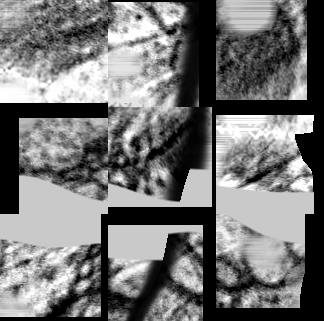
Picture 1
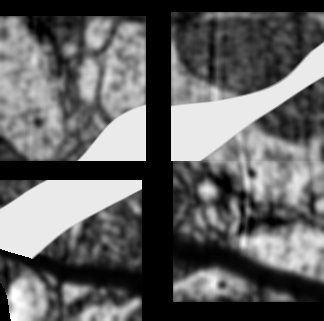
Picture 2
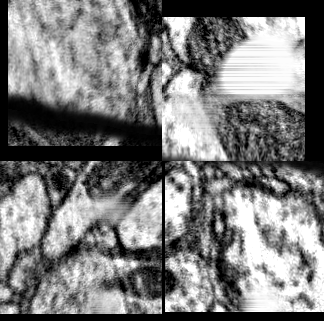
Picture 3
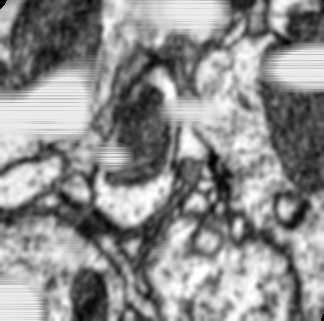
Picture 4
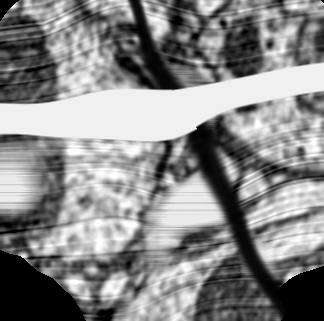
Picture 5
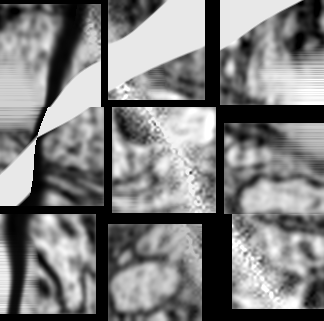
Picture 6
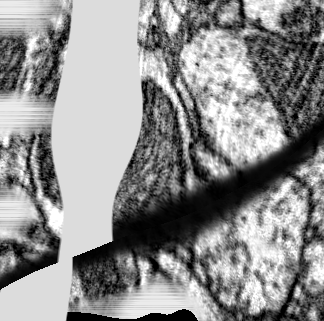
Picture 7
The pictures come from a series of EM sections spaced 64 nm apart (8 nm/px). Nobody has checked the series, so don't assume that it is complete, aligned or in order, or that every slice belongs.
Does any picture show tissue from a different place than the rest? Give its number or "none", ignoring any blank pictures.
6

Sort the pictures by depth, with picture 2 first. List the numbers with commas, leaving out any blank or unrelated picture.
2, 3, 1, 5, 4, 7

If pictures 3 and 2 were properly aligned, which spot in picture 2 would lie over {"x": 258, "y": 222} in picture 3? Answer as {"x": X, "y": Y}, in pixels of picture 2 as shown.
{"x": 265, "y": 246}

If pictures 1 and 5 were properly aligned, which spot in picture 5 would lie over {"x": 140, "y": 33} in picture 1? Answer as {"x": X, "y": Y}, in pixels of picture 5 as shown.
{"x": 80, "y": 231}

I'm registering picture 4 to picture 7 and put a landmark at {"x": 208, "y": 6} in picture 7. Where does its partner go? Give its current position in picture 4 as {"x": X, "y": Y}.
{"x": 244, "y": 14}

